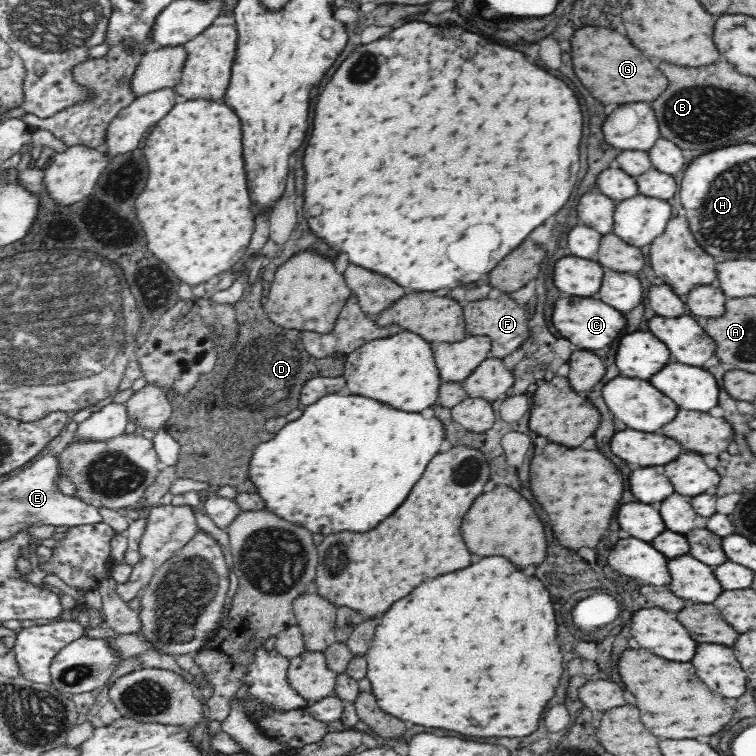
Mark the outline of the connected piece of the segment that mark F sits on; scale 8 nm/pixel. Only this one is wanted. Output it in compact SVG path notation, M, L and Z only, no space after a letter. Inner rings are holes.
M509 294L496 300L486 298L469 302L463 307L463 316L468 336L484 335L492 339L491 352L489 353L492 358L504 360L528 339L530 332L528 311L510 299Z

